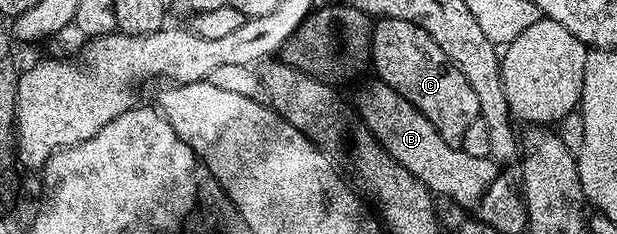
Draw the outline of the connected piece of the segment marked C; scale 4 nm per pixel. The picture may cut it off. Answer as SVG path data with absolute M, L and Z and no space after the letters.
M400 18L379 19L370 34L370 59L372 68L378 71L375 72L377 79L408 98L408 102L412 102L412 106L436 126L440 138L444 138L448 146L462 146L468 126L480 118L476 93L472 86L468 86L468 78L460 74L458 67L446 57L440 46L436 46L436 42L432 42L423 28Z

